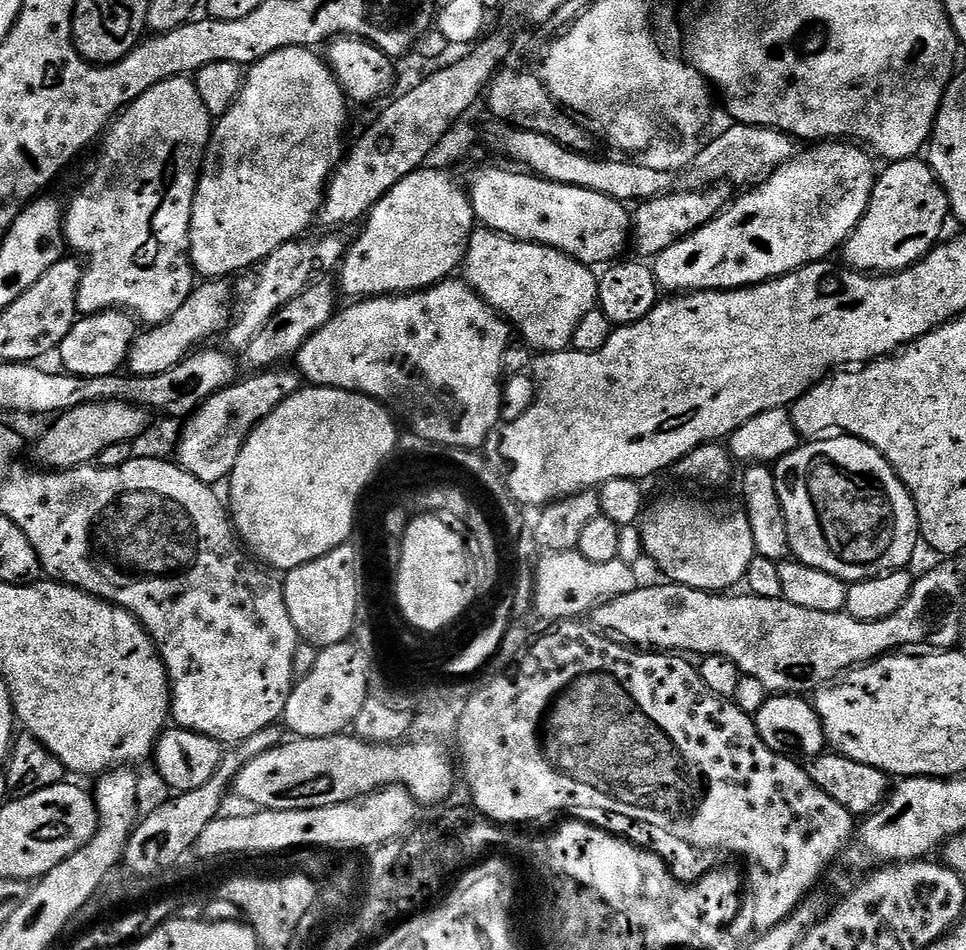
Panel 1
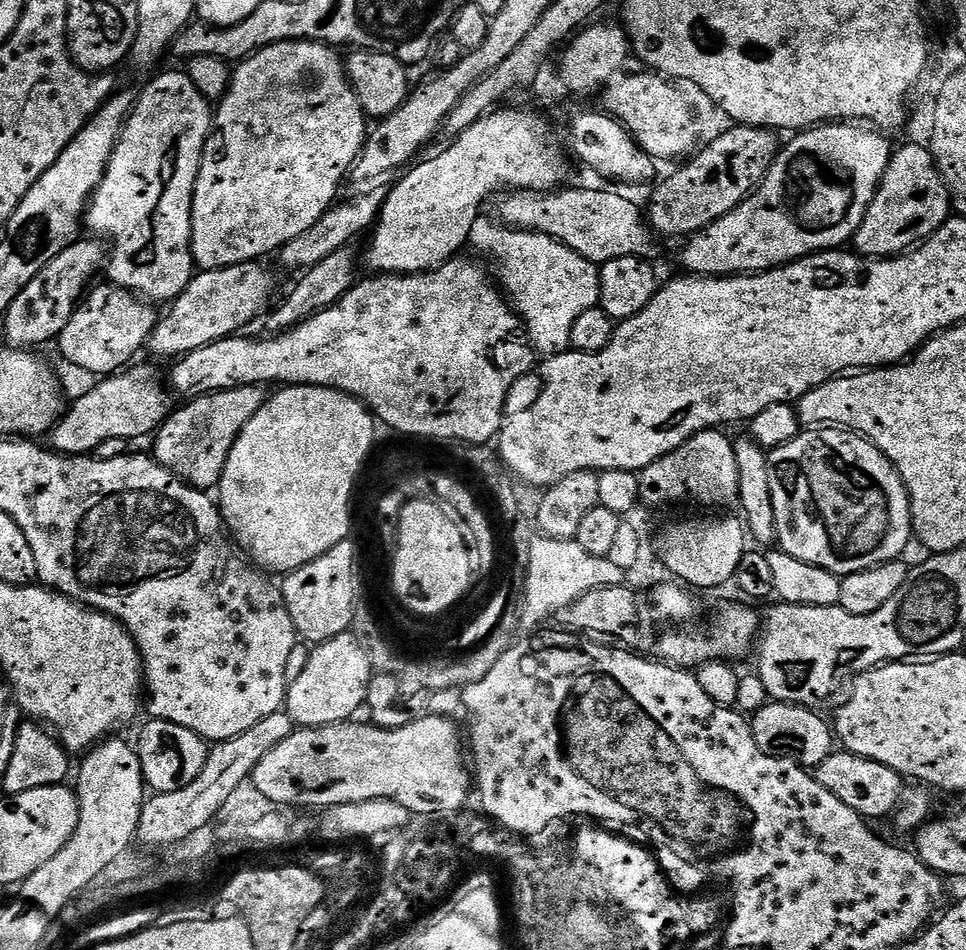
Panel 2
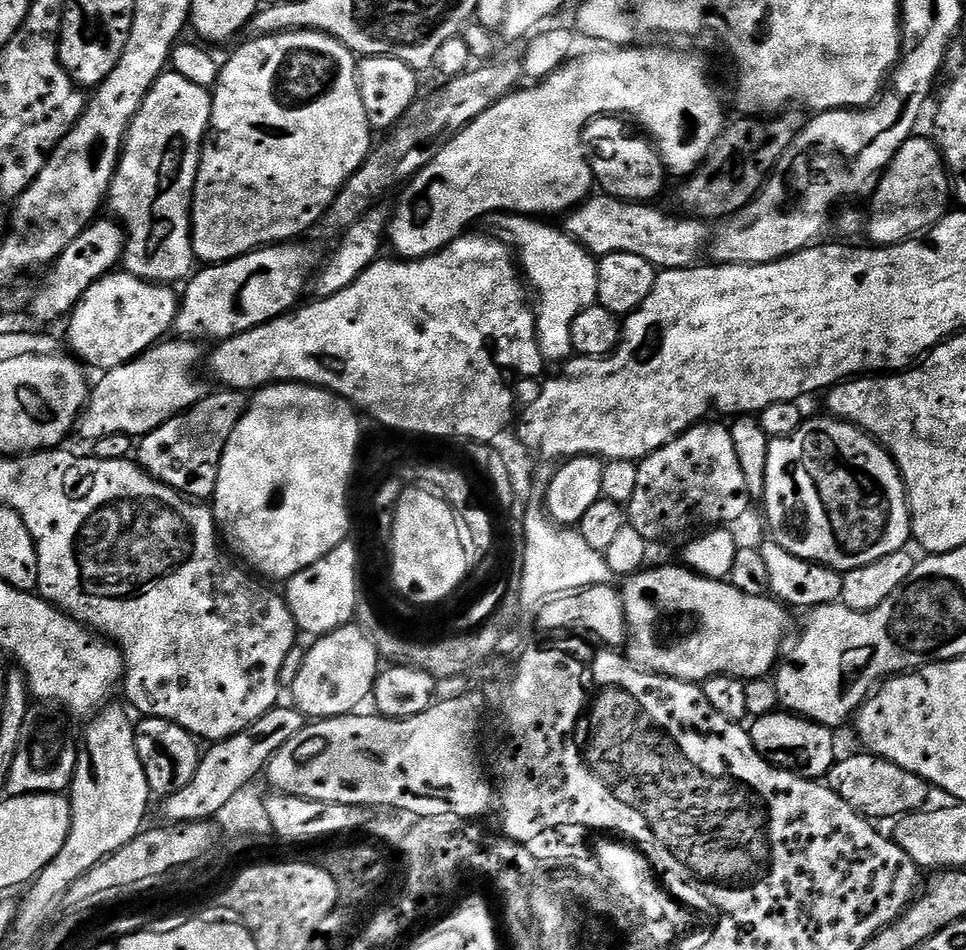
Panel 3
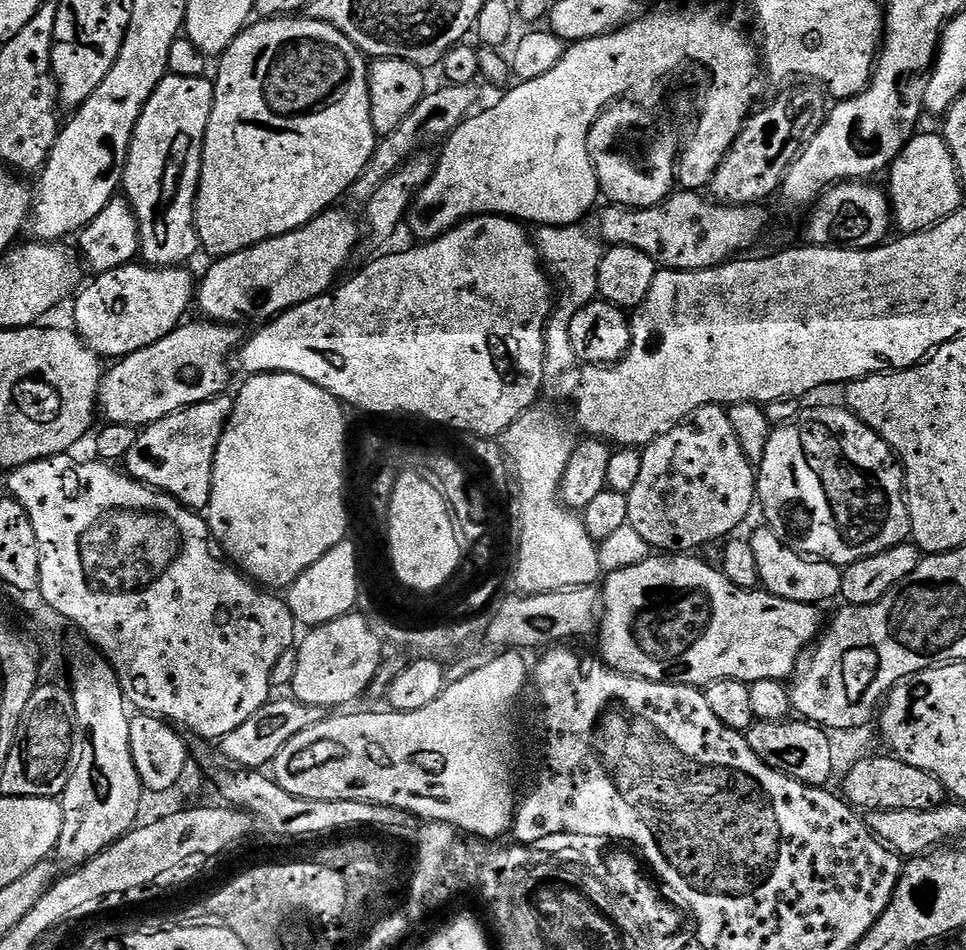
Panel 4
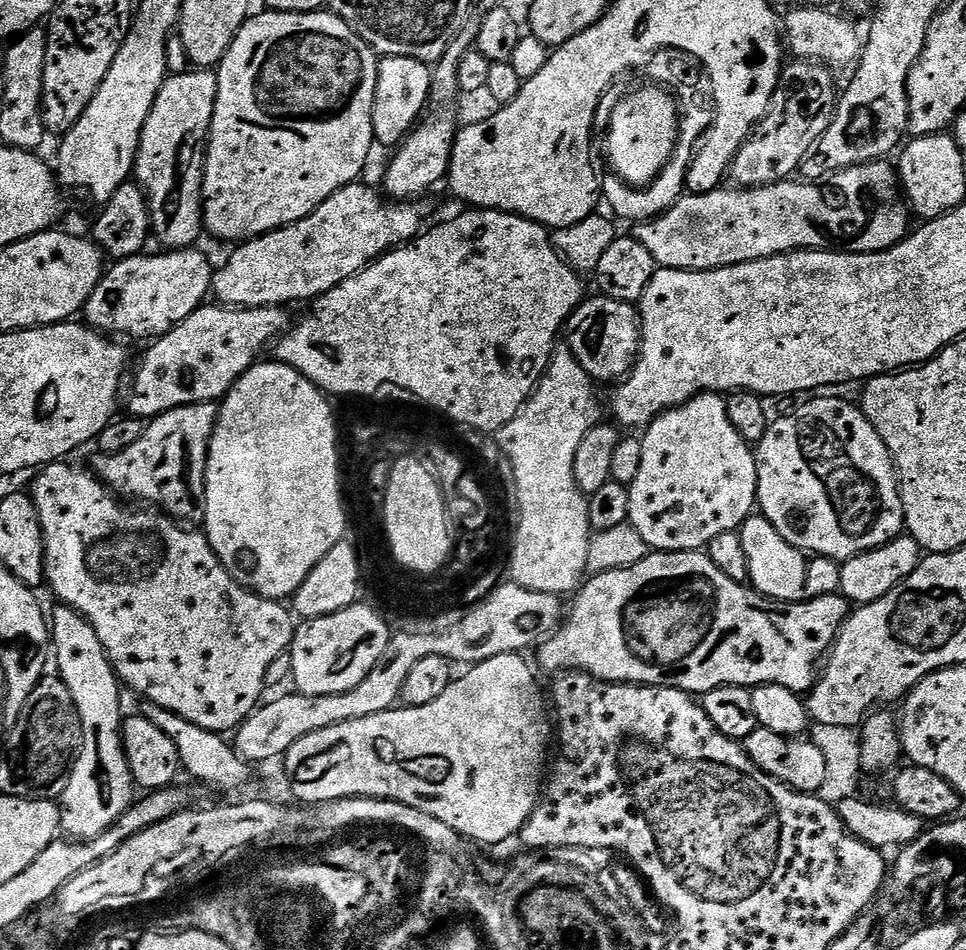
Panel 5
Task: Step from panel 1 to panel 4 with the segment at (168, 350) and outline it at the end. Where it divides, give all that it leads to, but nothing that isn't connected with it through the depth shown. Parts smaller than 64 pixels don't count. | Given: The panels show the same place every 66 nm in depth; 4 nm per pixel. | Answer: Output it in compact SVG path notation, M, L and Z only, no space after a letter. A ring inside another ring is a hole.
M336 211L323 212L298 230L264 240L261 244L250 246L233 256L219 257L213 263L216 265L205 274L204 281L201 284L199 281L198 291L194 296L198 308L200 304L201 310L204 311L201 313L215 323L240 326L243 325L243 320L267 322L281 312L297 308L302 302L310 302L324 295L337 283L336 275L347 266L352 252L354 256L362 240L362 228L358 220L356 225L356 220L350 213Z

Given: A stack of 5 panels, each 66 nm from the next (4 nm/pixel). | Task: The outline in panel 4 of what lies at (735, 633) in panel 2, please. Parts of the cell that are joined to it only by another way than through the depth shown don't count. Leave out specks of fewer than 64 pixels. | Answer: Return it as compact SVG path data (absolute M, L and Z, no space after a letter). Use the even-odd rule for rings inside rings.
M652 554L648 559L638 562L638 566L630 566L626 570L607 573L602 580L602 611L598 617L598 633L600 632L599 659L608 665L609 669L621 672L627 676L640 676L644 680L667 680L678 684L707 686L716 680L737 680L749 686L763 680L787 681L796 671L800 655L815 645L822 632L820 624L821 609L815 604L790 602L786 598L778 598L770 592L739 588L726 578L723 571L715 563L707 564L700 561L696 554Z

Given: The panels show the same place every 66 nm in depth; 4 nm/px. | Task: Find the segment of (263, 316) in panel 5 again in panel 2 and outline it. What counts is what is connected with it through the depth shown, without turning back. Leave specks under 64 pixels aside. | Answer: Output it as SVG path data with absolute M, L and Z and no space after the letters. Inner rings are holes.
M139 364L129 367L119 374L101 379L85 396L78 397L73 404L71 401L70 407L61 415L59 424L50 433L51 447L65 456L82 456L95 453L96 448L102 446L102 442L110 442L110 438L122 438L135 442L139 436L150 435L149 437L151 437L170 415L170 407L168 408L170 392L165 381L164 384L160 381L159 374L150 365Z

